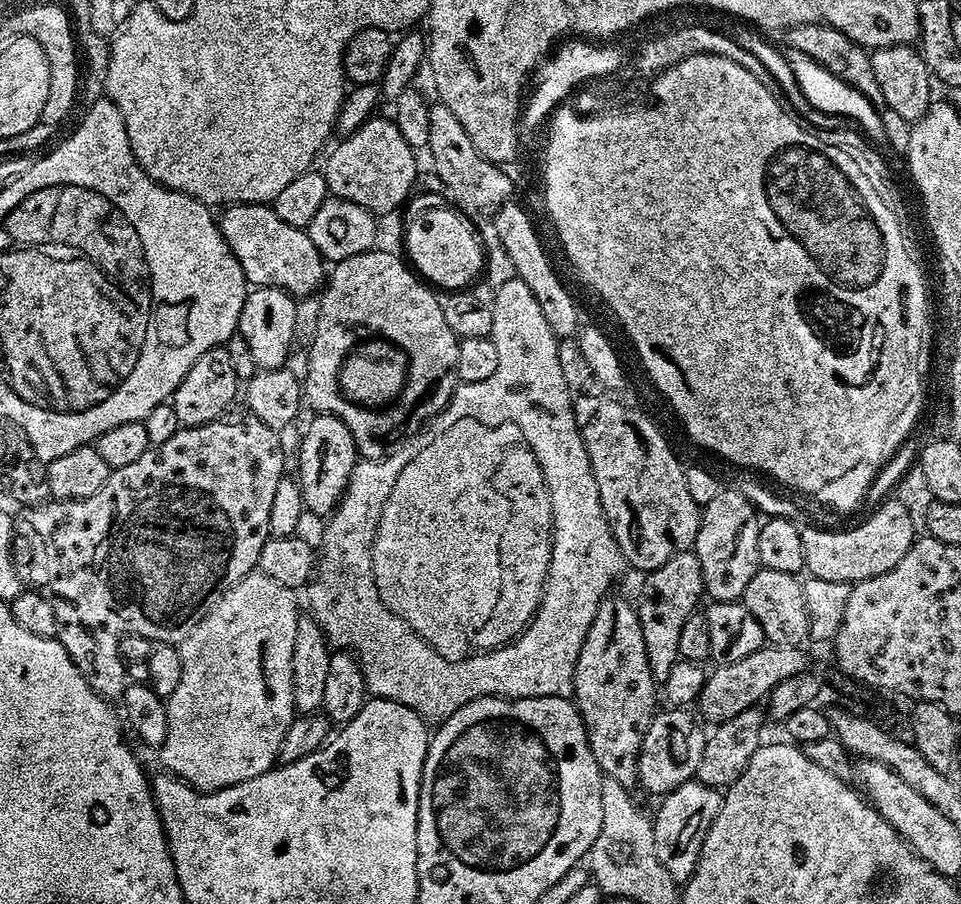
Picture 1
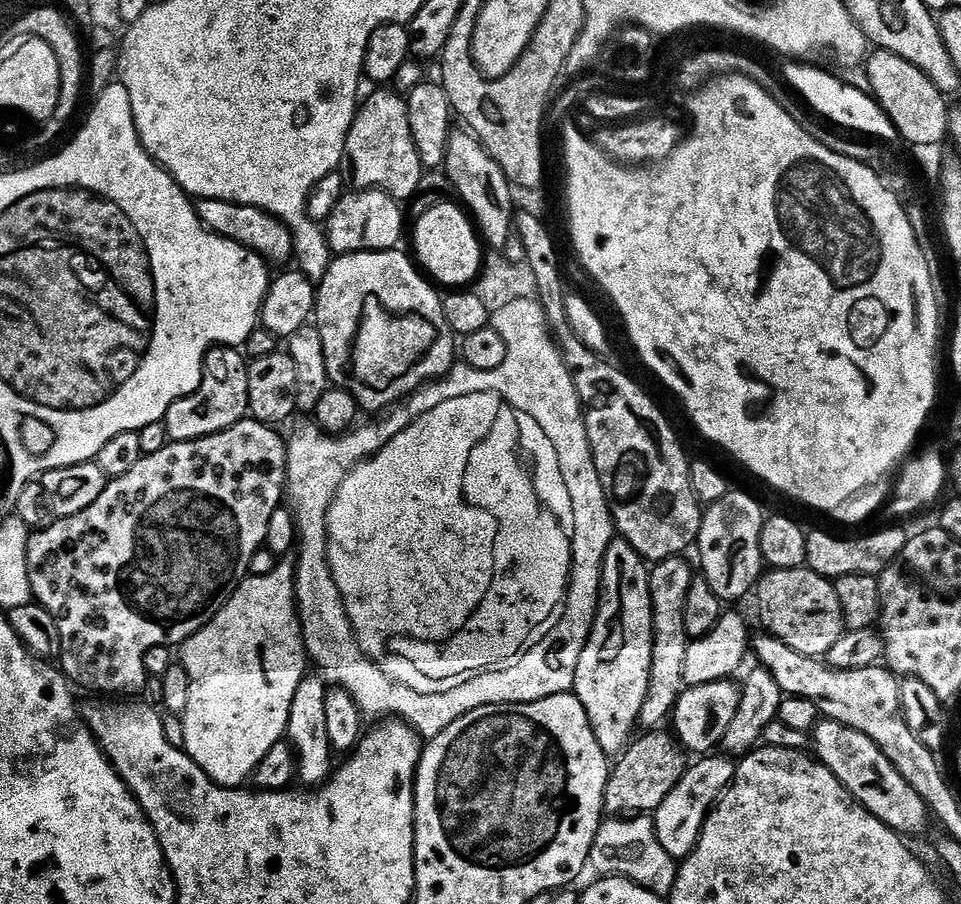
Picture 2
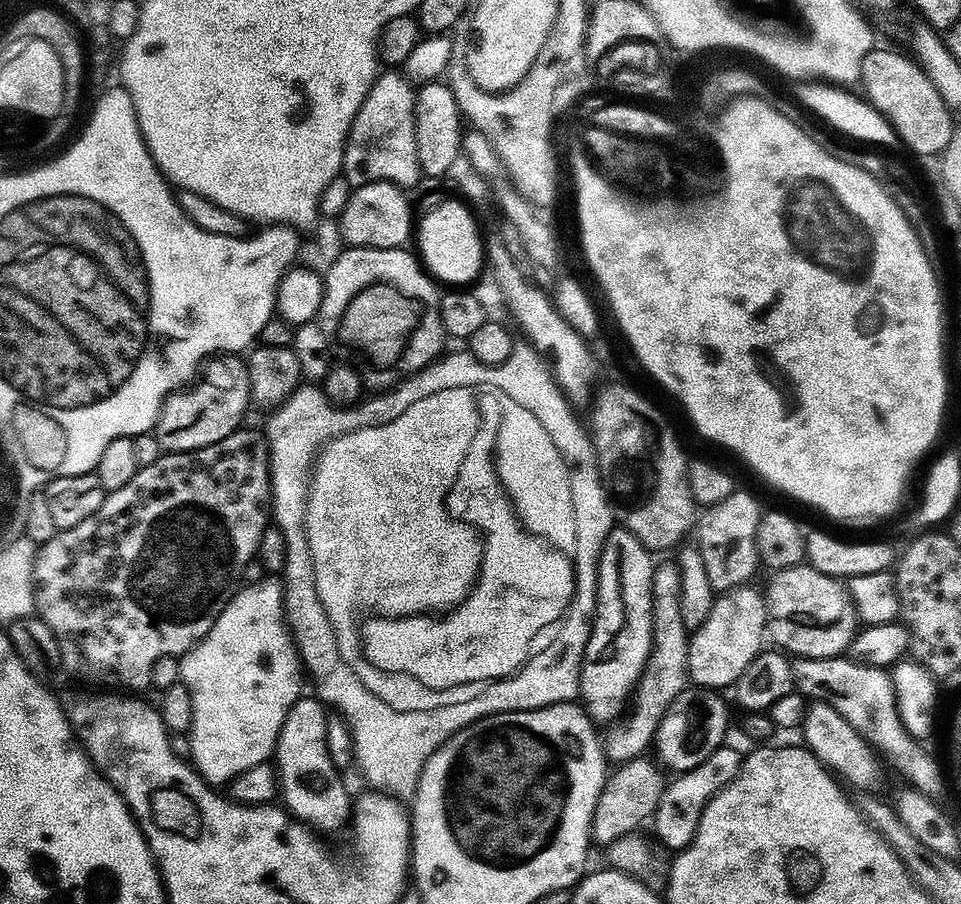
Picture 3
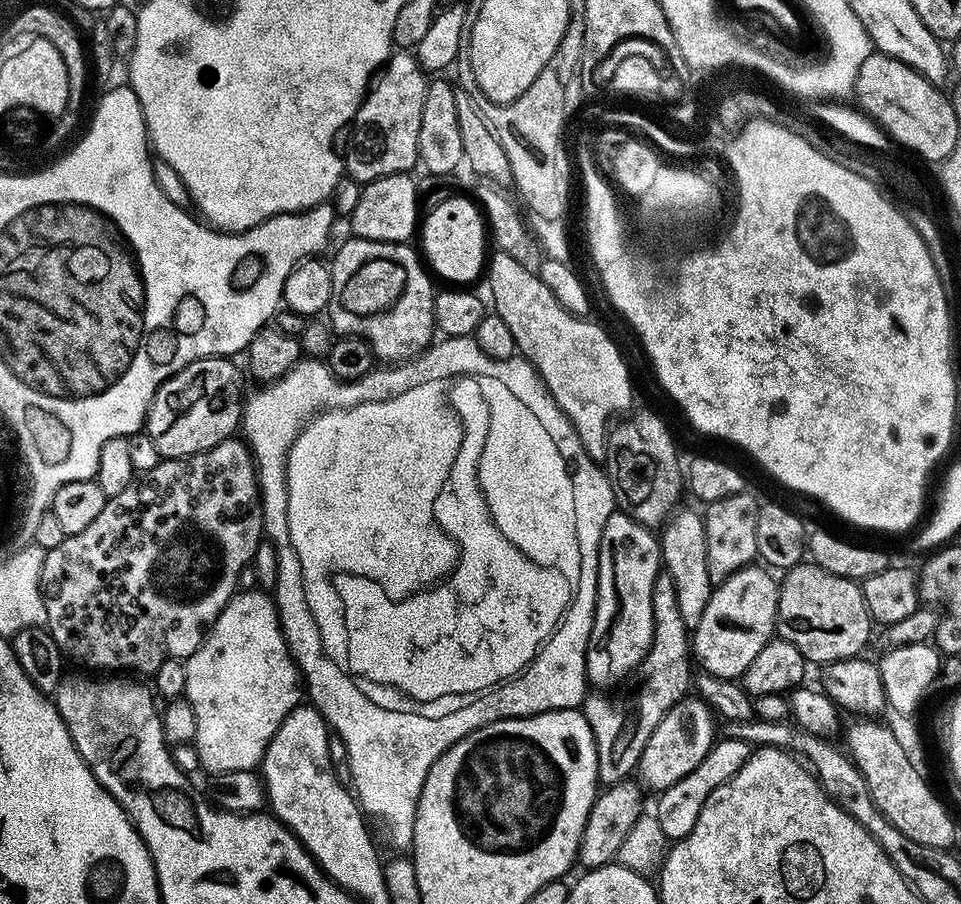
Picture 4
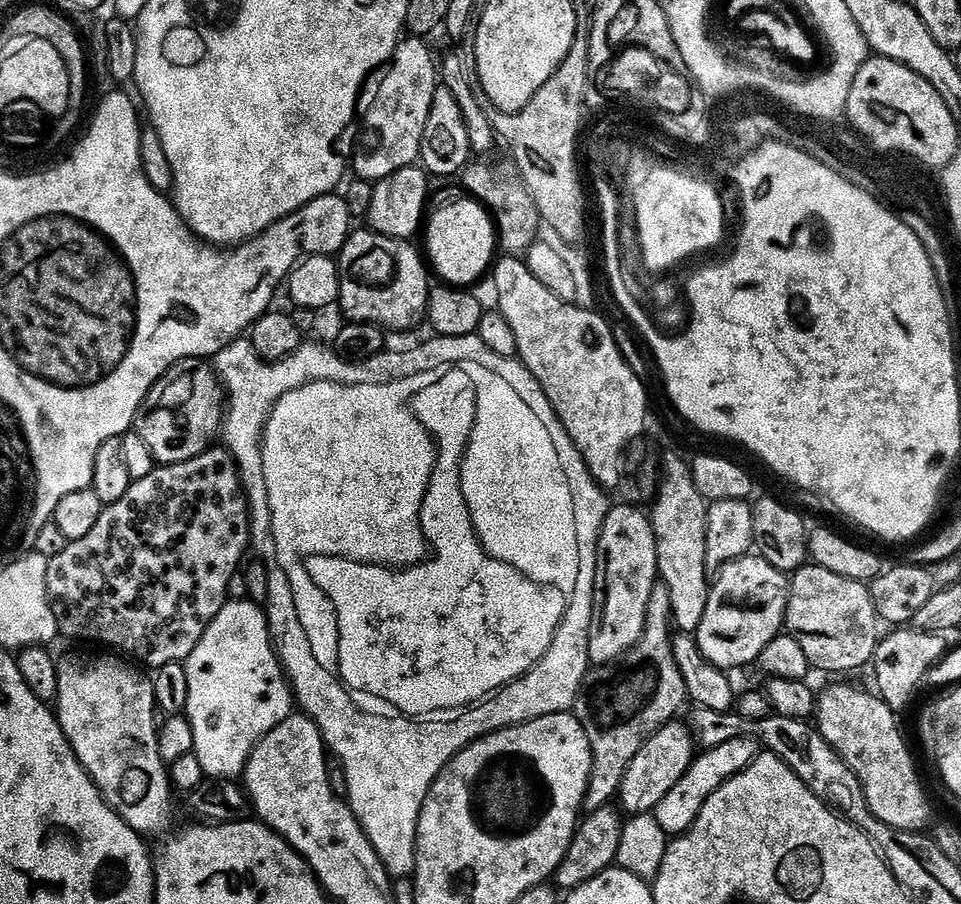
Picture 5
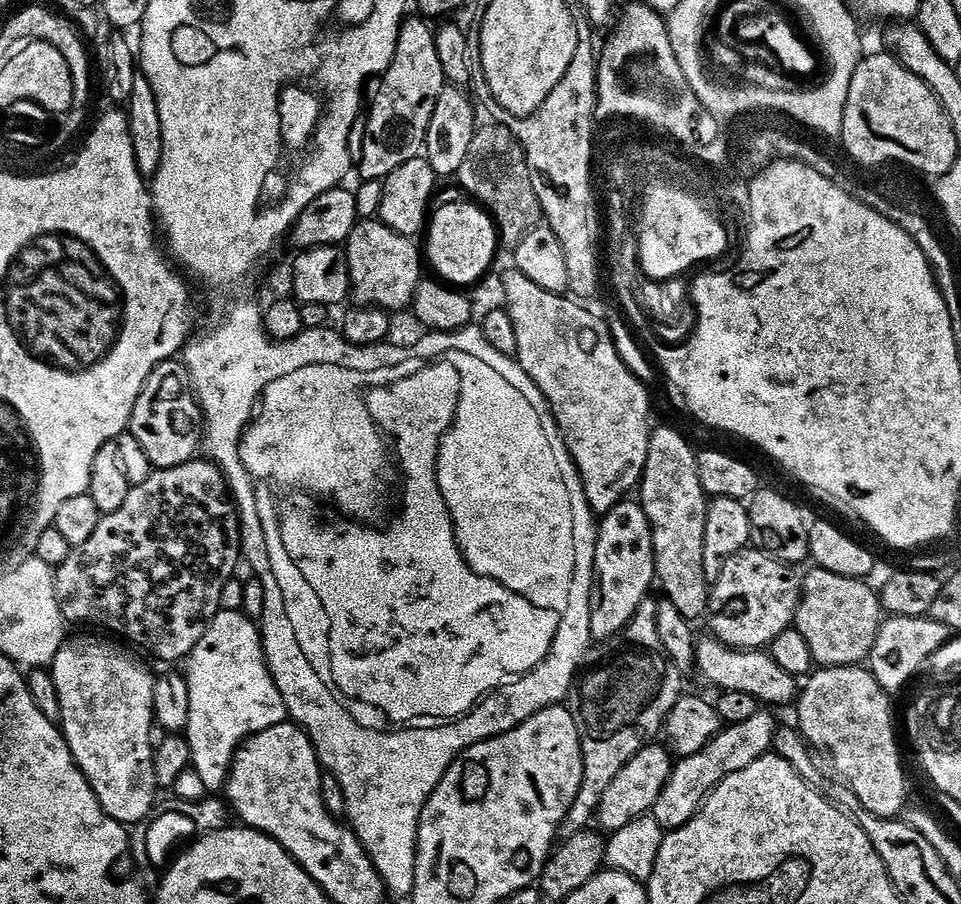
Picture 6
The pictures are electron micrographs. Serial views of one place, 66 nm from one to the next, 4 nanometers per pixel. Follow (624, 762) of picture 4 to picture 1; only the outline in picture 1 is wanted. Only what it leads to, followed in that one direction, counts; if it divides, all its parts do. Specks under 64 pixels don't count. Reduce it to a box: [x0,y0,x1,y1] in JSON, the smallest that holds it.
[638,551,706,682]

